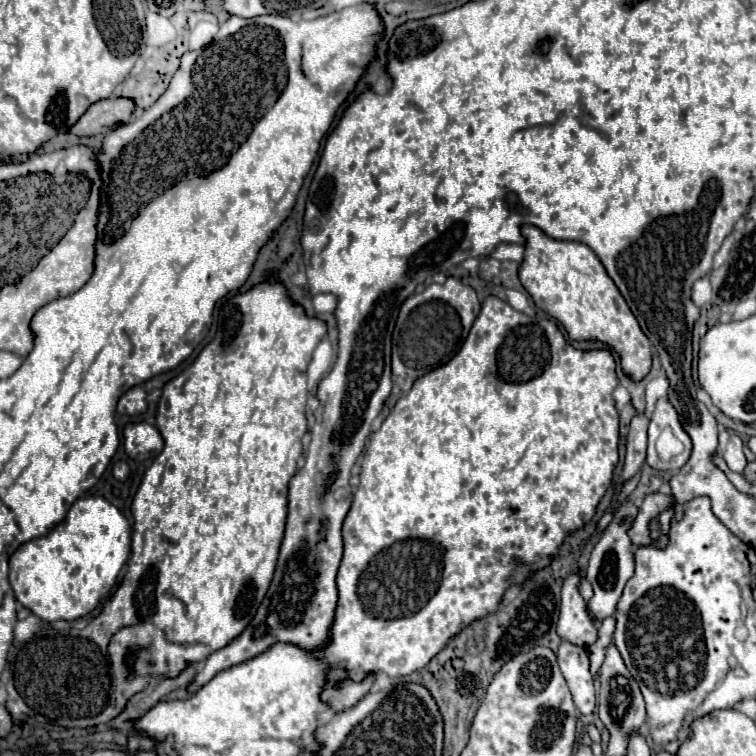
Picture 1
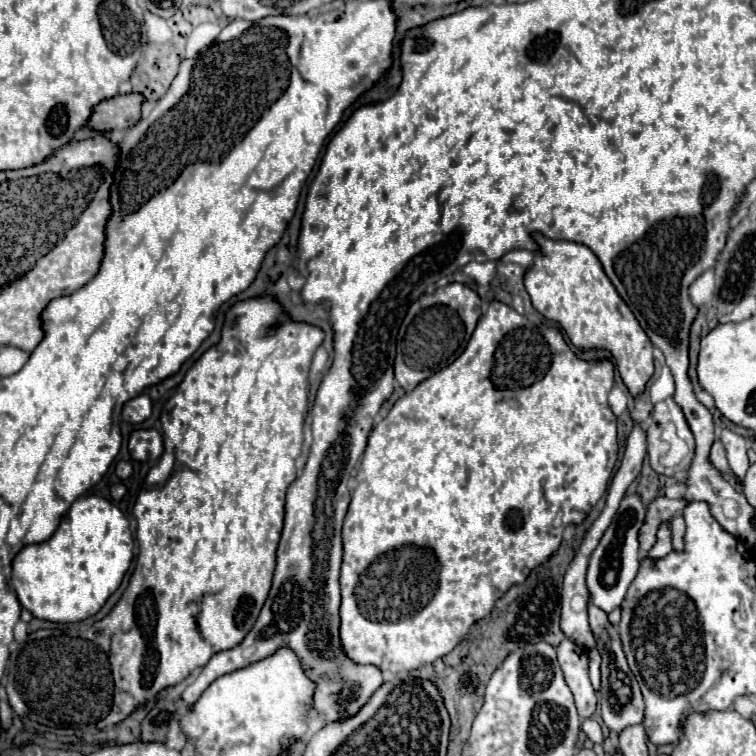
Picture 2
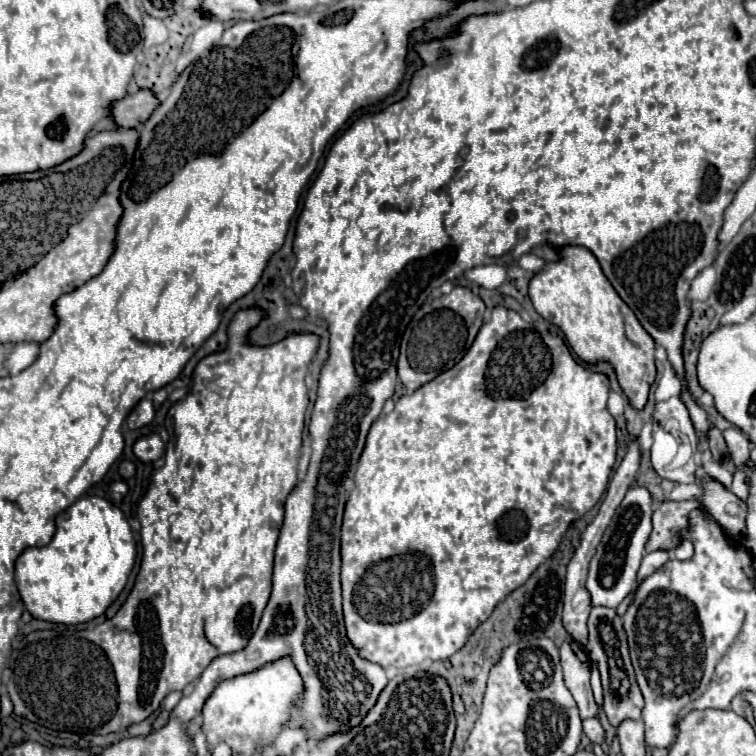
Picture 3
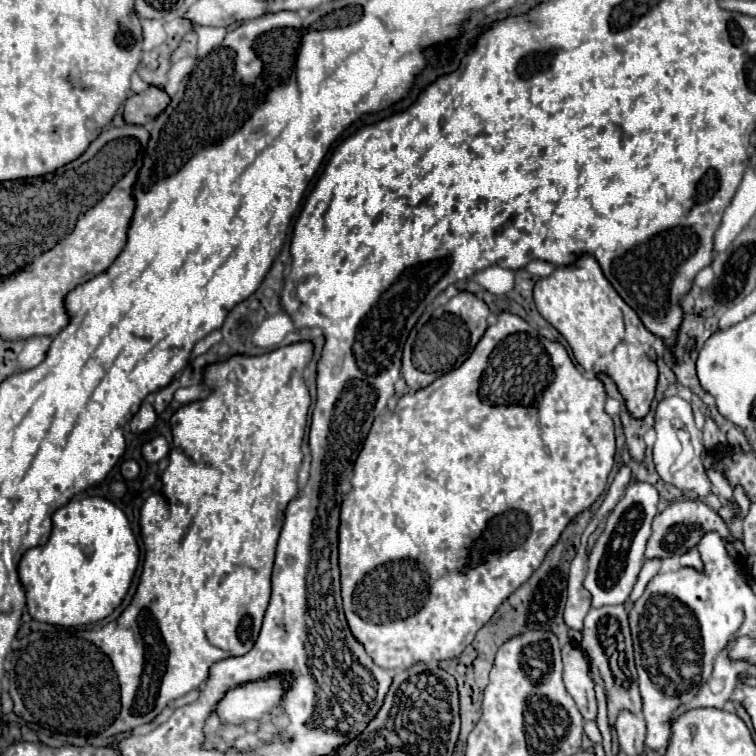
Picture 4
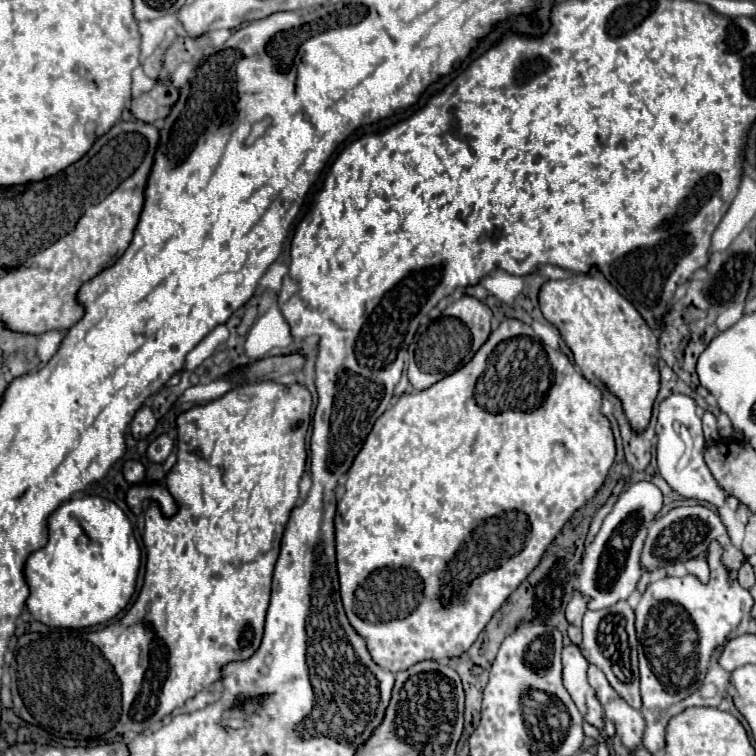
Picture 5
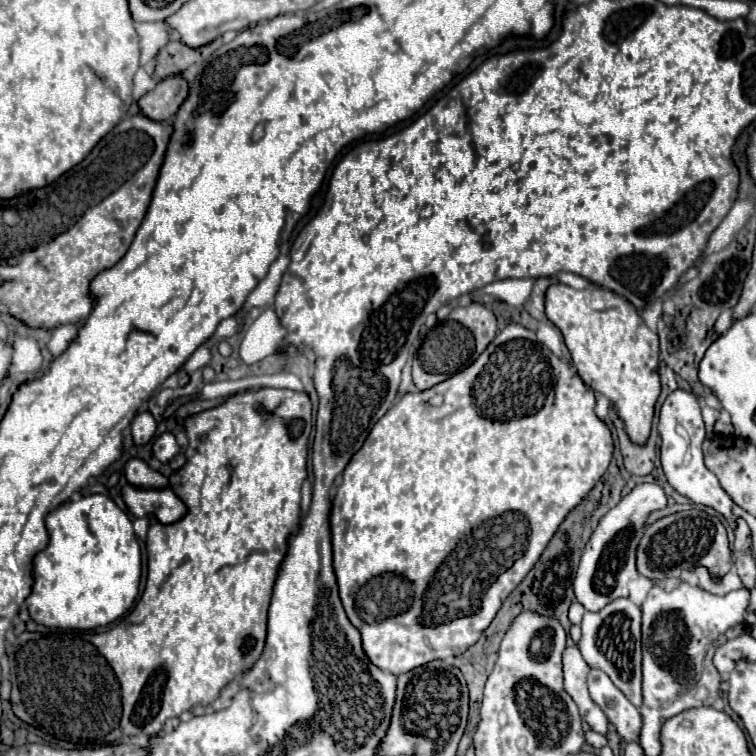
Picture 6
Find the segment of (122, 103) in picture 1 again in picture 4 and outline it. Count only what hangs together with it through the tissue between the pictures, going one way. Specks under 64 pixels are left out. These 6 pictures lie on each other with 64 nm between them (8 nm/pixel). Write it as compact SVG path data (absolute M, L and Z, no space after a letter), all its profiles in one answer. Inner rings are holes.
M146 88L140 94L132 94L122 108L122 118L128 124L136 124L136 126L146 126L150 124L166 106L168 106L170 98L166 96L166 92L162 88Z

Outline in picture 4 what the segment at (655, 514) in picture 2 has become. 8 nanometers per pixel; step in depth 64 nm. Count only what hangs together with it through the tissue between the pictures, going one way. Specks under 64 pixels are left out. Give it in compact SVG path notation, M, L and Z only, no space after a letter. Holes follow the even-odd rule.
M676 500L666 510L656 514L656 518L652 522L652 536L646 546L646 558L666 558L672 552L682 554L700 542L702 532L710 532L710 530L716 530L726 540L728 552L732 556L740 554L740 558L746 558L746 550L744 550L742 542L734 540L726 528L726 524L722 522L722 518L710 506L706 506L704 502L698 502L698 500Z

